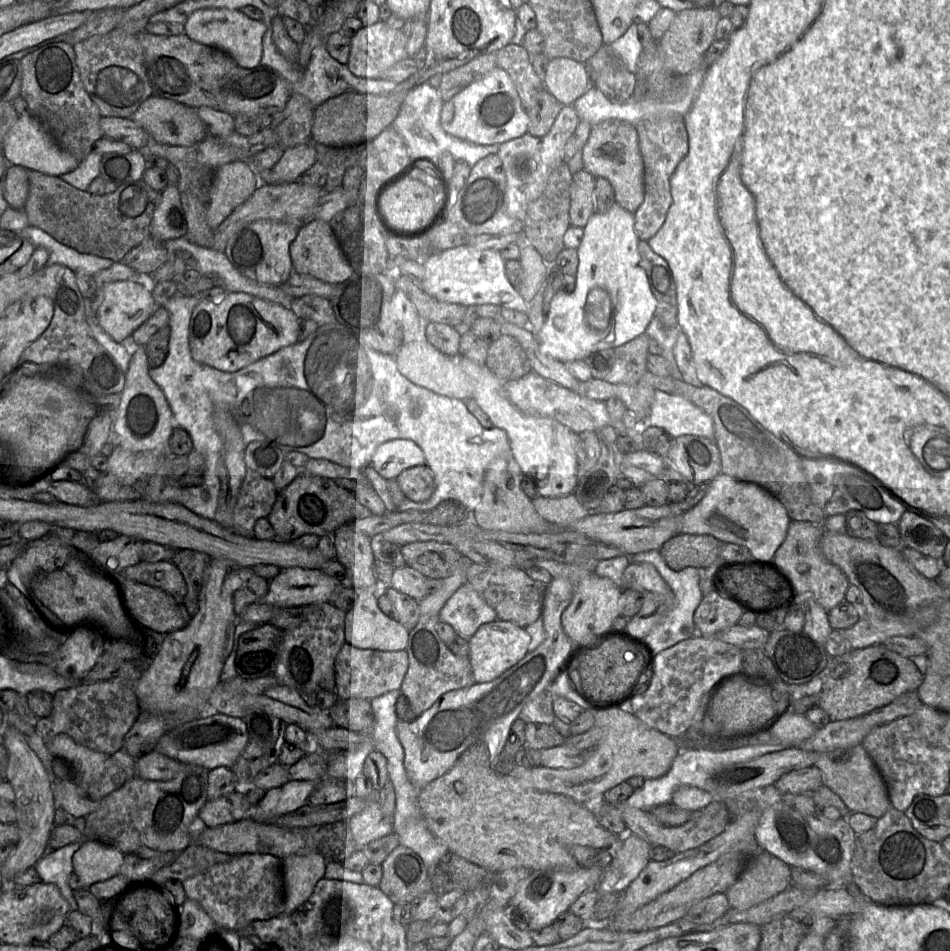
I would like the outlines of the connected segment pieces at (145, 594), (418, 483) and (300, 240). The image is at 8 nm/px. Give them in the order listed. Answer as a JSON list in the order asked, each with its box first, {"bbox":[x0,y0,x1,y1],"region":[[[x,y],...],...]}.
[{"bbox":[122,581,186,635],"region":[[[133,581],[122,584],[131,612],[146,628],[166,635],[186,626],[180,606],[162,589]]]},{"bbox":[396,465,434,502],"region":[[[427,465],[402,471],[396,481],[405,497],[413,502],[426,502],[434,492],[434,477]]]},{"bbox":[289,218,354,284],"region":[[[314,218],[301,226],[289,251],[294,272],[332,284],[342,284],[354,275],[332,228],[325,221]]]}]

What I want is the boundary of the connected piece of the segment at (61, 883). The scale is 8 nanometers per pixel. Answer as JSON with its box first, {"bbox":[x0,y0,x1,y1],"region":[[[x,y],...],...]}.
{"bbox":[34,842,82,910],"region":[[[75,842],[56,850],[48,850],[34,865],[43,882],[57,885],[60,893],[69,903],[70,910],[78,910],[73,890],[67,881],[69,875],[74,871],[73,854],[80,848],[81,844],[82,842]]]}

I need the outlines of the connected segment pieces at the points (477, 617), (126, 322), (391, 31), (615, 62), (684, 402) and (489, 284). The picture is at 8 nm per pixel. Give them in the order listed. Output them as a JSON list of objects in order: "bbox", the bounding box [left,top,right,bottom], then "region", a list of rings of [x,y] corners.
[{"bbox":[439,584,497,640],"region":[[[468,584],[458,588],[440,610],[439,621],[449,624],[456,635],[466,640],[485,623],[495,621],[497,614]]]},{"bbox":[96,281,159,343],"region":[[[116,281],[103,285],[103,301],[96,319],[102,330],[116,343],[128,343],[132,333],[142,325],[159,306],[152,296],[152,285],[133,281]]]},{"bbox":[347,21,407,79],"region":[[[384,21],[362,27],[350,38],[351,46],[347,67],[357,77],[381,79],[394,64],[407,58],[406,38],[401,29],[389,27]]]},{"bbox":[586,44,636,103],"region":[[[603,44],[586,63],[592,85],[609,100],[624,103],[635,93],[636,76],[630,72],[620,57]]]},{"bbox":[640,390,714,439],"region":[[[659,390],[654,392],[650,414],[640,423],[643,426],[662,428],[673,438],[682,435],[695,435],[714,439],[713,420],[708,414],[682,396],[671,395]]]},{"bbox":[421,245,529,315],"region":[[[470,245],[449,248],[431,255],[425,261],[423,264],[425,276],[421,283],[421,289],[429,296],[441,302],[456,303],[466,307],[494,304],[502,308],[524,312],[528,315],[529,306],[507,278],[505,263],[506,260],[500,254],[500,250],[478,249]]]}]

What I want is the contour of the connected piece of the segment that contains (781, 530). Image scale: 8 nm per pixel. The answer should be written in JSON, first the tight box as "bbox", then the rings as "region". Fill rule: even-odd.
{"bbox":[679,474,790,560],"region":[[[719,474],[708,483],[704,498],[681,515],[679,534],[707,534],[720,543],[733,543],[746,547],[752,558],[772,560],[784,542],[790,517],[781,502],[764,488]]]}

